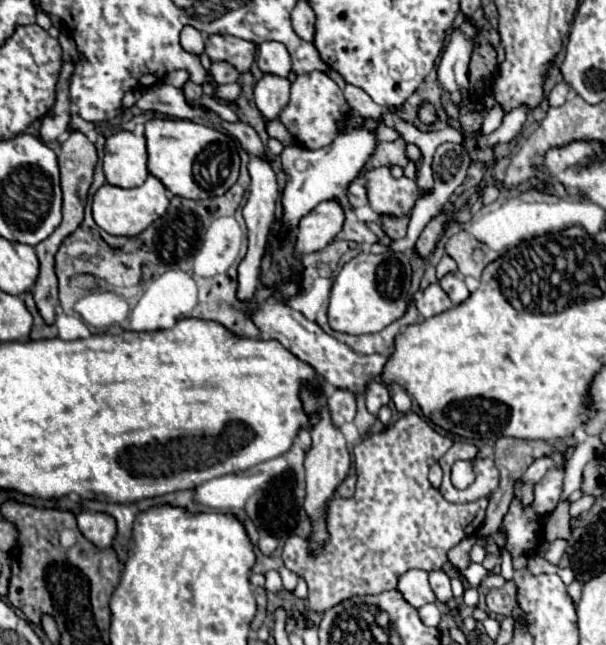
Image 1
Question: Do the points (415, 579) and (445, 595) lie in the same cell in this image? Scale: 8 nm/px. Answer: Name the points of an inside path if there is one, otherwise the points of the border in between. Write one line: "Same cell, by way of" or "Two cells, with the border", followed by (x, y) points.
Two cells, with the border (428, 572), (429, 585), (431, 585), (431, 587), (433, 588), (433, 593), (437, 598), (437, 603)

